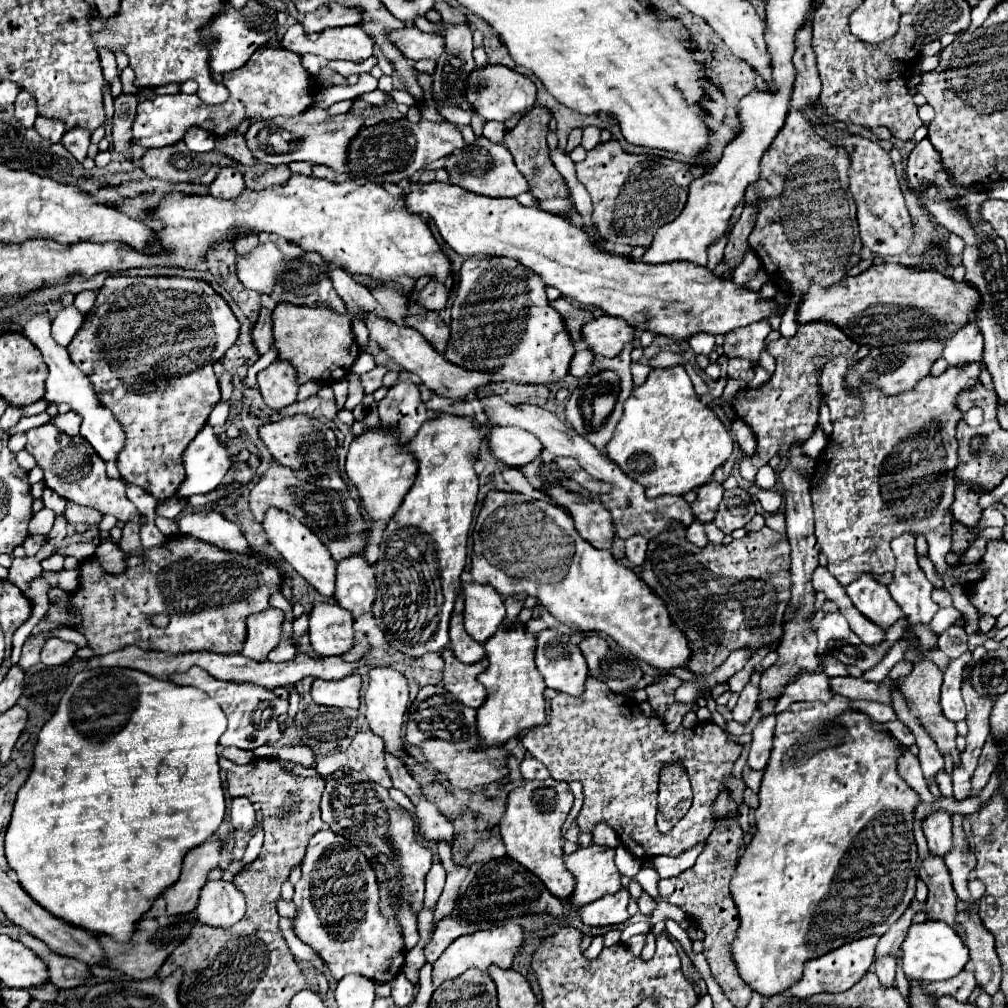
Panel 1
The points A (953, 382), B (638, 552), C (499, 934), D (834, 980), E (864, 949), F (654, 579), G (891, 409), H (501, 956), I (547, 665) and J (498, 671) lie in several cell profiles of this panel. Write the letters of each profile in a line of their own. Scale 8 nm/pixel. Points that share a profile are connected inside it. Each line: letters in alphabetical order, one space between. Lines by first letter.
A G
B
C H
D E
F
I
J

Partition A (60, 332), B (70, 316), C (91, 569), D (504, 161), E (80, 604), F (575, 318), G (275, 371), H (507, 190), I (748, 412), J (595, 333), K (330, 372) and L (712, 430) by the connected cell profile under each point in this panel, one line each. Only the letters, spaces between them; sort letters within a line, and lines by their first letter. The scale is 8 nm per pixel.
A B
C E
D H
F
G
I
J
K
L

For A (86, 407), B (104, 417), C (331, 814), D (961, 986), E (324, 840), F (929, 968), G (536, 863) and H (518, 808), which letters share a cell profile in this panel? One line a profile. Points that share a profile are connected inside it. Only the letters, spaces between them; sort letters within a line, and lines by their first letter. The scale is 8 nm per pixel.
A B
C
D
E
F
G H

